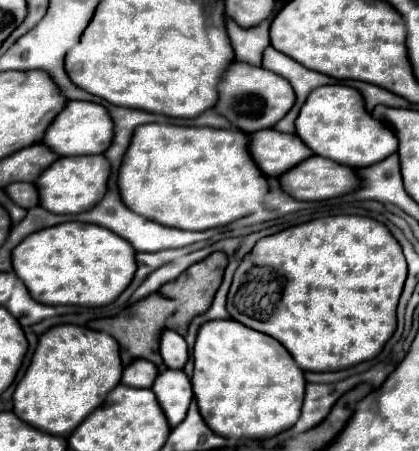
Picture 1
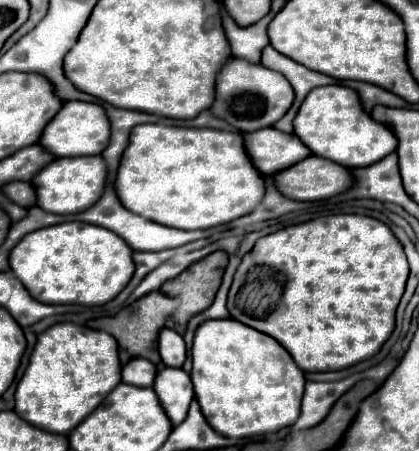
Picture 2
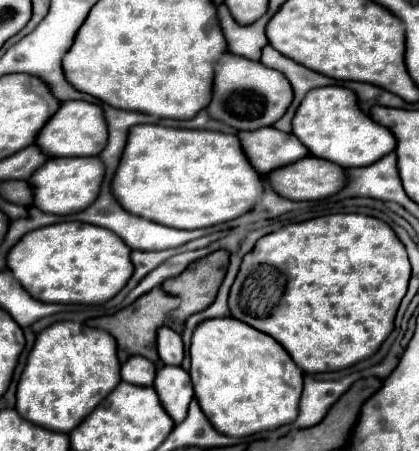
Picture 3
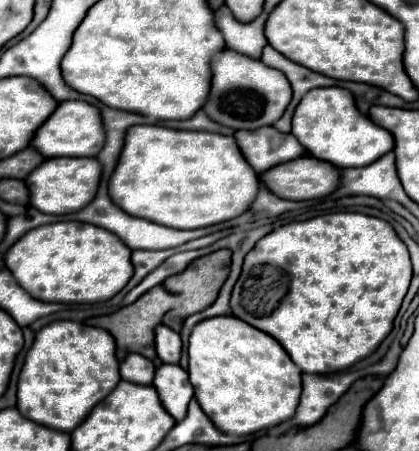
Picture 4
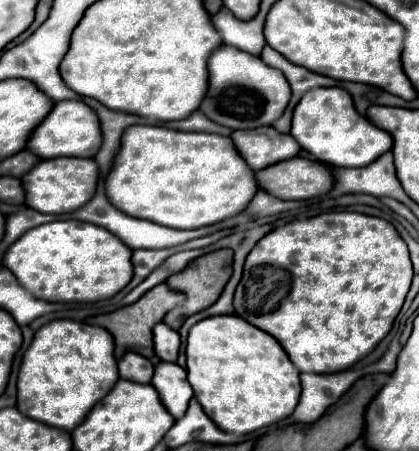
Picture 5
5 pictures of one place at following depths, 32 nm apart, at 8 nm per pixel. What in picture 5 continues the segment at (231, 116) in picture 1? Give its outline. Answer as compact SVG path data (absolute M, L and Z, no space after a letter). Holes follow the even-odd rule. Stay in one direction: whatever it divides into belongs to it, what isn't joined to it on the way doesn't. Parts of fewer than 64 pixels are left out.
M220 46L212 52L208 62L208 92L200 110L214 122L228 126L232 130L246 130L246 128L260 128L276 122L290 100L290 84L286 76L266 66L260 58L248 56L246 52L236 52L232 46Z

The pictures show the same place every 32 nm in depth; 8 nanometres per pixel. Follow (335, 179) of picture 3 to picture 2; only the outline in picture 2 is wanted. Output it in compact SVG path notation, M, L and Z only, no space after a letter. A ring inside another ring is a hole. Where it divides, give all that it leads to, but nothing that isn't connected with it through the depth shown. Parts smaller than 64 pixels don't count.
M308 156L308 160L302 160L296 168L288 168L288 172L274 176L274 180L278 190L292 200L330 198L346 192L354 184L348 168L320 156Z

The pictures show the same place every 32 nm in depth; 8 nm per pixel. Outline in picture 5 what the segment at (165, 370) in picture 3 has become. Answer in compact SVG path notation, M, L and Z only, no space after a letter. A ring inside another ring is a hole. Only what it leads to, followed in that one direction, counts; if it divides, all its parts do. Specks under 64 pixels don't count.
M160 362L154 370L154 378L152 378L152 386L158 390L162 404L166 406L166 410L180 420L186 410L188 410L188 402L194 396L194 390L188 382L186 370L180 368L178 364L168 364L168 362Z

